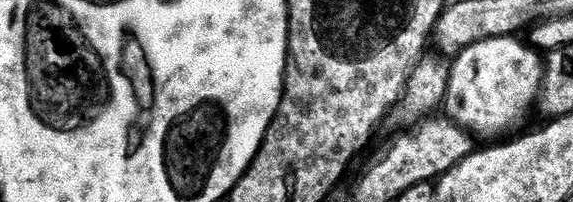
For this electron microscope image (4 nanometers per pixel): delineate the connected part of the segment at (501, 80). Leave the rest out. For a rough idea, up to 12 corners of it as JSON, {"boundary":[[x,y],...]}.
{"boundary":[[515,37],[454,56],[445,111],[510,136],[540,102],[544,60]]}

